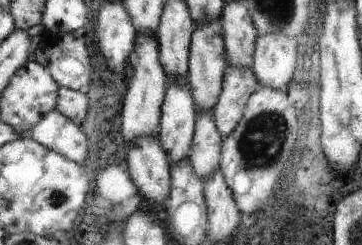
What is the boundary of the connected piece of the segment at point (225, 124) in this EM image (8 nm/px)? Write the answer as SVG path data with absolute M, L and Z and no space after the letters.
M228 67L225 73L225 83L222 86L221 97L212 111L214 125L222 138L237 129L246 101L260 87L254 77L253 70L244 67Z

